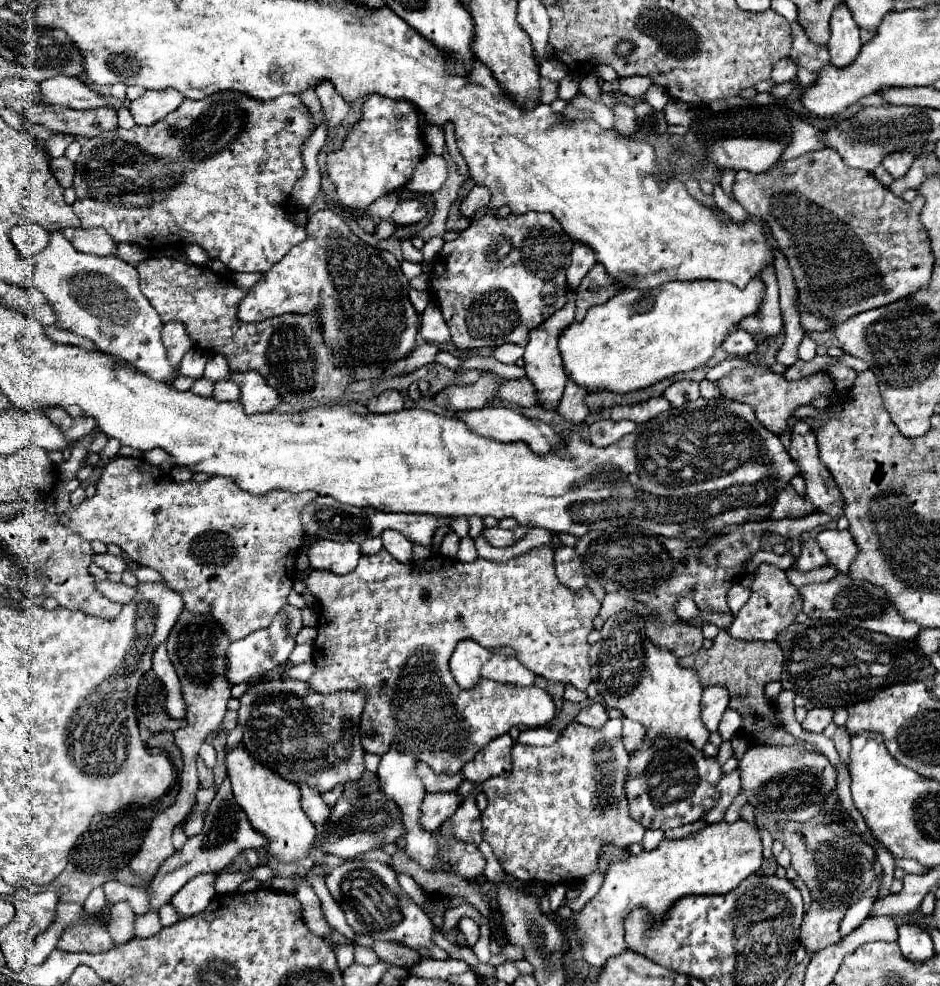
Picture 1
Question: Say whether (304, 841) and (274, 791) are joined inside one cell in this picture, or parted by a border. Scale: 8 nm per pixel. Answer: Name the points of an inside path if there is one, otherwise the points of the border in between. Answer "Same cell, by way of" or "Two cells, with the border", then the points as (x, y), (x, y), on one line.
Same cell, by way of (284, 819)

